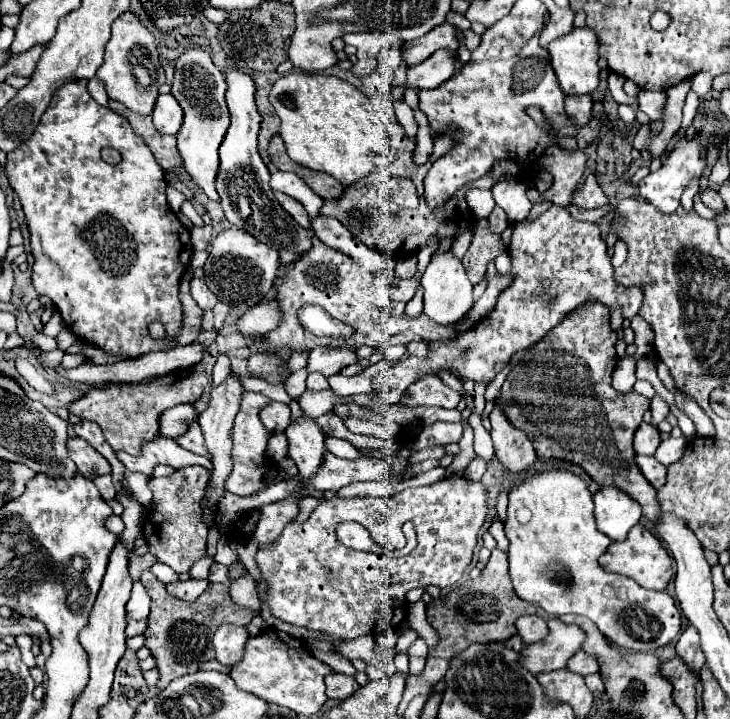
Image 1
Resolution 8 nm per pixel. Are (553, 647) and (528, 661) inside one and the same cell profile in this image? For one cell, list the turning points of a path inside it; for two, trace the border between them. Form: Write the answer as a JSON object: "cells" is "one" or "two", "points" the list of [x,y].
{"cells":"one","points":[[539,653]]}

